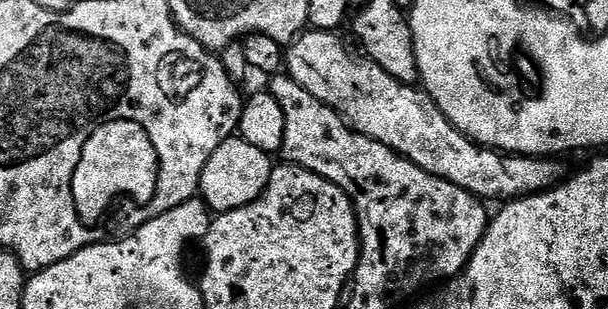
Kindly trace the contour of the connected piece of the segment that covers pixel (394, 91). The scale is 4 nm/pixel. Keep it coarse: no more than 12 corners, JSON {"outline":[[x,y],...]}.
{"outline":[[304,30],[285,71],[348,127],[484,201],[568,178],[468,139],[426,91]]}

